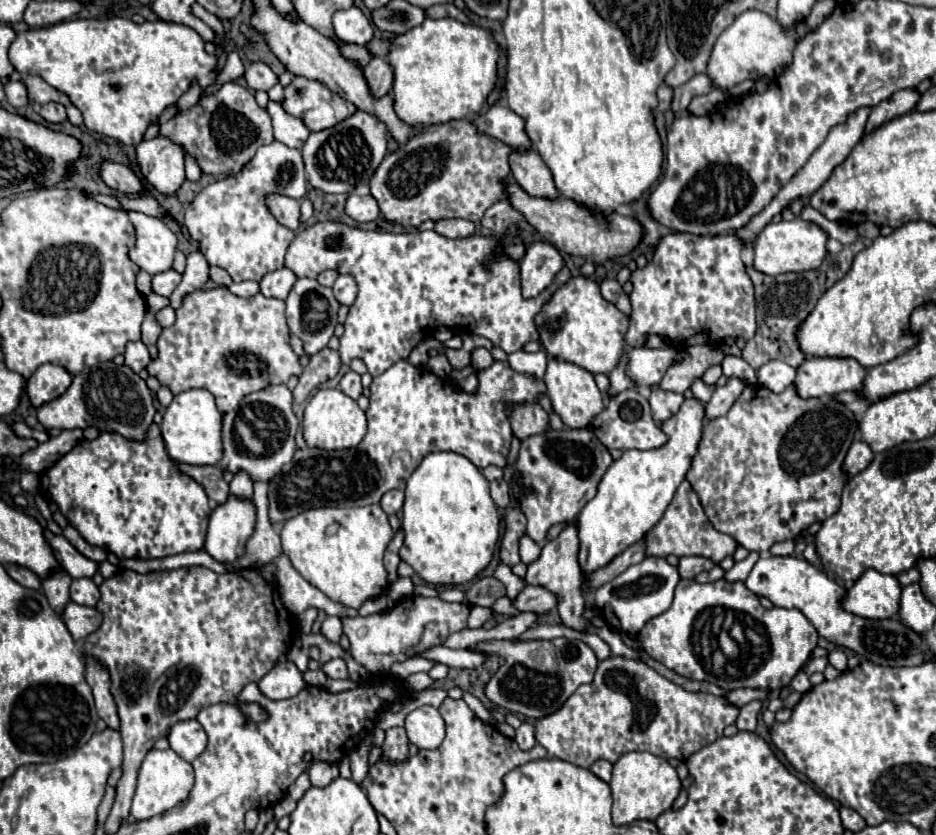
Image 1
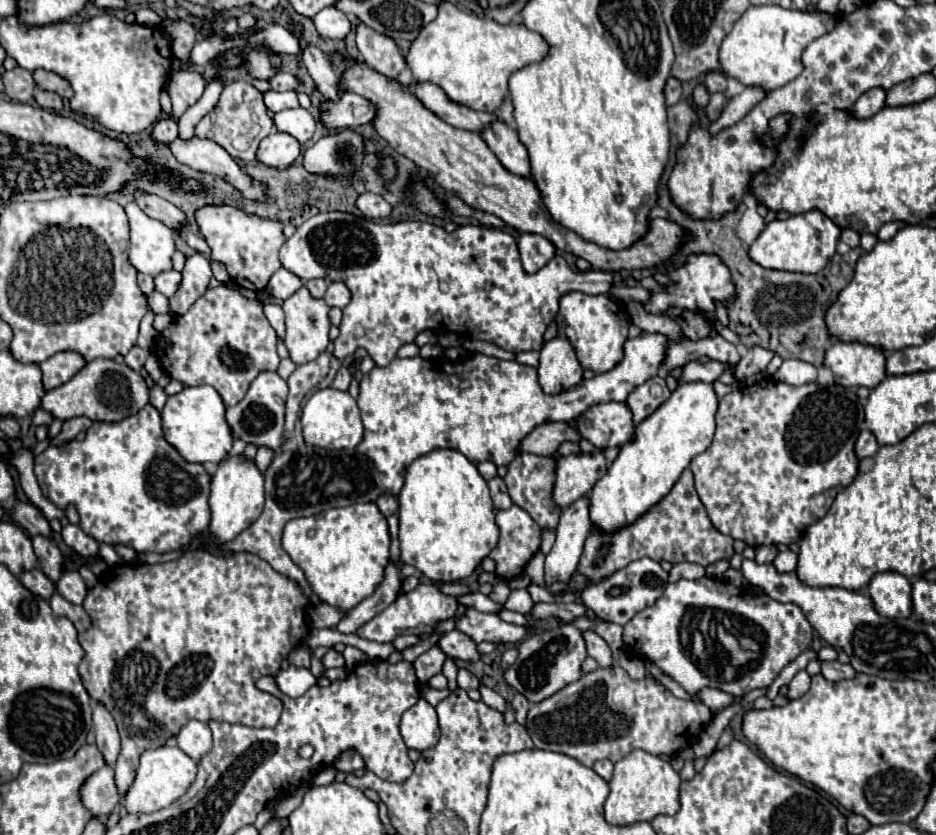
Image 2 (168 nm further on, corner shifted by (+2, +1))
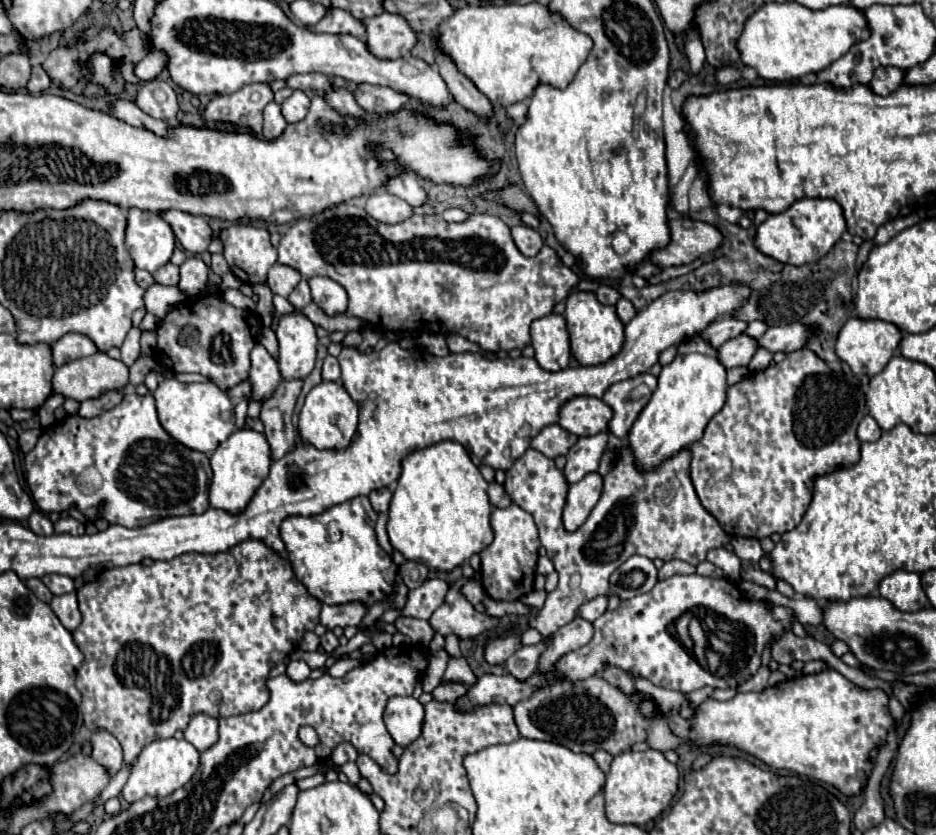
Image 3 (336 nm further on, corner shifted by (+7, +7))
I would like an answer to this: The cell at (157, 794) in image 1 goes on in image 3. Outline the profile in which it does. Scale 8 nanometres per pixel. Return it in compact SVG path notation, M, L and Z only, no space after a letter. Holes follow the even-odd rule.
M165 738L155 740L143 748L131 770L131 776L123 788L123 798L133 804L145 796L169 796L177 788L183 788L199 768L199 752L187 740Z

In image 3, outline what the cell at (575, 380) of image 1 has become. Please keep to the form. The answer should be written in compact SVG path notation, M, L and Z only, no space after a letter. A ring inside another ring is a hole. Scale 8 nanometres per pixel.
M551 312L549 316L533 320L531 340L535 348L535 358L541 368L557 372L569 364L571 358L569 332L565 326L565 318L561 314Z

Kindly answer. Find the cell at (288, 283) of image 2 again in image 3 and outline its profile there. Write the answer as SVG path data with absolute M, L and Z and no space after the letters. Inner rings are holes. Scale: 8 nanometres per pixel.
M273 264L269 270L267 286L271 288L273 294L287 298L301 280L303 280L303 276L295 268L289 268L285 264Z

